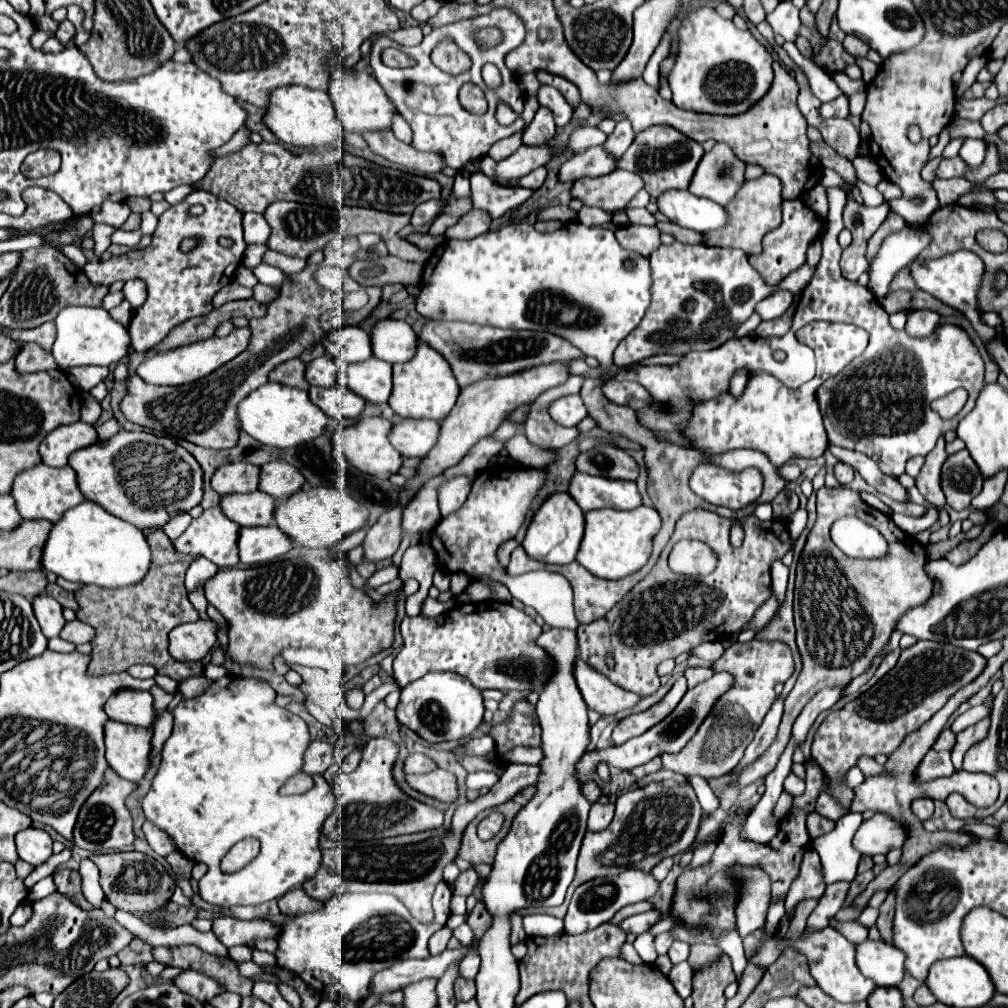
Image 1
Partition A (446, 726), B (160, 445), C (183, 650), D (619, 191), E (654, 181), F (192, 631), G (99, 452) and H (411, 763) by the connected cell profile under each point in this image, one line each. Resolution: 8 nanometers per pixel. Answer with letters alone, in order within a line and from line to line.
A
B G
C F
D
E
H

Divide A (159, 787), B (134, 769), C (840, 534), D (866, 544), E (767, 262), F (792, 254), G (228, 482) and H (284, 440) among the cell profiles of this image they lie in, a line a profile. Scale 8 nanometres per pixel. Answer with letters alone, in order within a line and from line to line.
A
B
C D
E F
G
H

